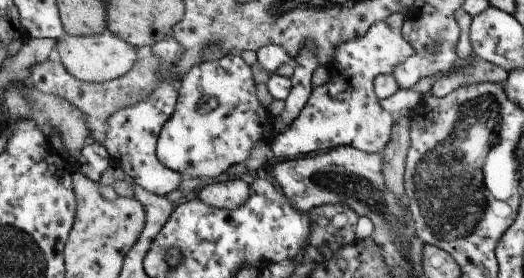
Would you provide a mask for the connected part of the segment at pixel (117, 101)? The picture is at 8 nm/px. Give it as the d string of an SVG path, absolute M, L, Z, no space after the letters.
M54 49L48 60L34 65L26 73L26 76L30 76L36 83L35 90L59 96L61 99L67 100L74 108L77 108L85 117L89 134L96 143L103 144L108 130L107 120L109 117L120 109L140 104L152 94L152 91L155 91L163 83L163 76L159 71L161 68L160 64L161 58L156 53L151 53L146 58L137 58L129 72L114 80L103 83L87 83L68 74L68 71L61 63L58 51Z

